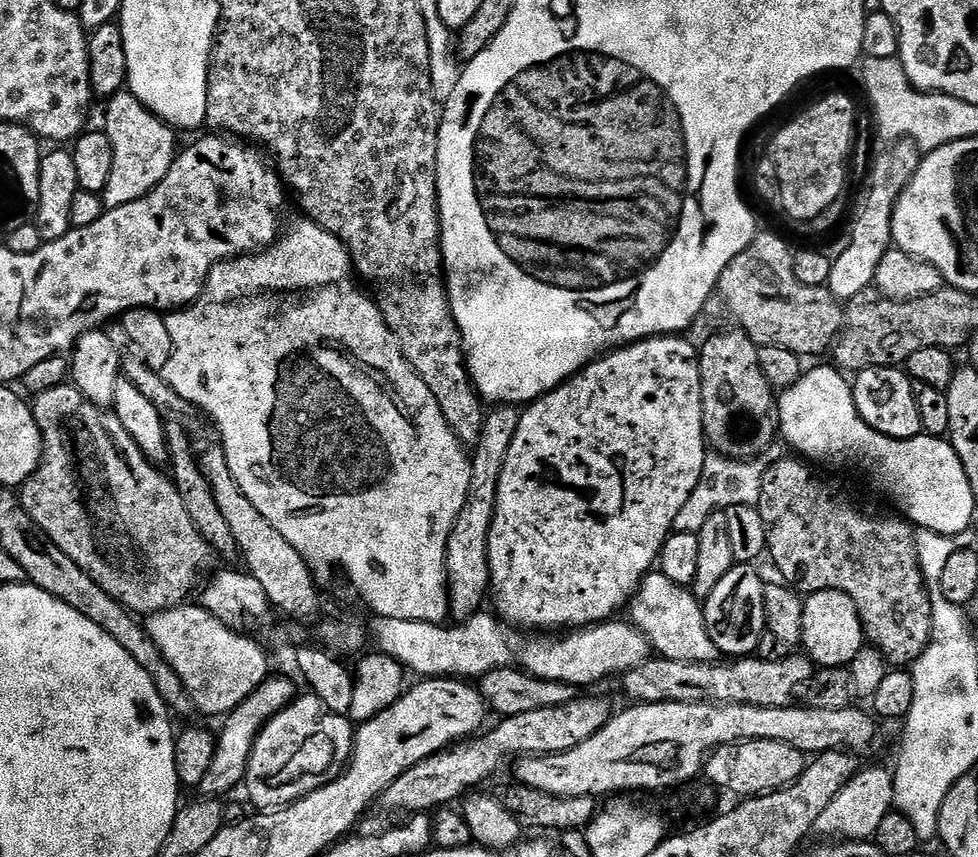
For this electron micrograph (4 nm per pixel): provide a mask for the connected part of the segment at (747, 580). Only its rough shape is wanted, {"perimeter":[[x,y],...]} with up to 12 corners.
{"perimeter":[[737,564],[703,601],[721,657],[751,657],[766,580]]}

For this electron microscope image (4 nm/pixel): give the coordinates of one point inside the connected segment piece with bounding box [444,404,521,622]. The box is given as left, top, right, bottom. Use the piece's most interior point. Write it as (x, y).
(467, 566)

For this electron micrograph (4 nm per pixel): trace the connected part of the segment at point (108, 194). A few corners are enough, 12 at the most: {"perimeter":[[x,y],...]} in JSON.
{"perimeter":[[127,90],[102,130],[114,150],[105,209],[166,178],[178,132]]}

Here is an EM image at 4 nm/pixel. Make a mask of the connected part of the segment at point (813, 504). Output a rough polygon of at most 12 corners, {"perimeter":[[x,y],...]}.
{"perimeter":[[800,458],[765,467],[767,555],[838,590],[896,670],[932,637],[917,529]]}

